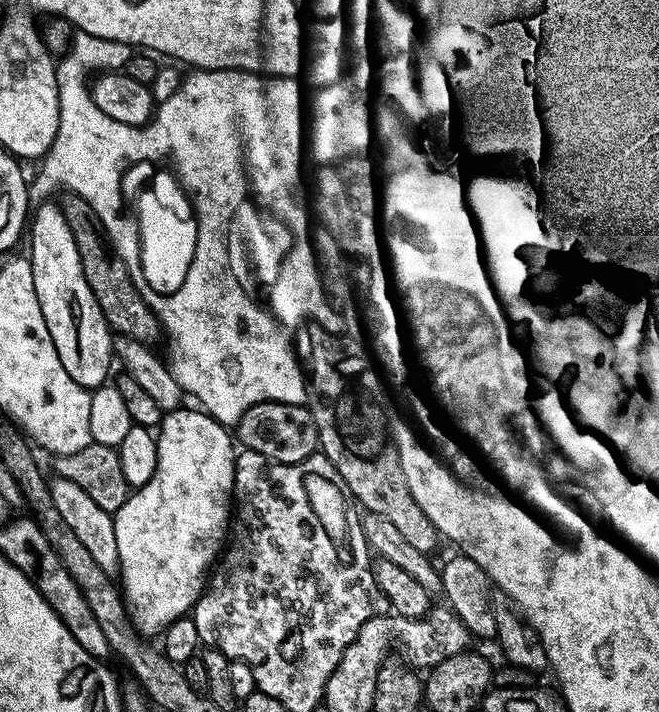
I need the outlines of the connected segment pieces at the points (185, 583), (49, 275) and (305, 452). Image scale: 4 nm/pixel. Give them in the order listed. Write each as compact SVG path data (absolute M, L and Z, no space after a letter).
M181 406L161 419L155 433L158 462L154 474L150 482L135 489L127 502L114 513L120 588L132 625L145 638L163 634L174 621L191 613L200 601L210 569L217 563L230 532L236 486L234 440L225 425L203 410L195 411Z
M41 206L35 209L34 217L30 220L30 232L32 228L32 252L30 259L34 270L34 290L38 294L38 306L42 306L42 318L46 318L46 330L50 330L50 338L54 342L54 350L58 350L58 358L78 382L78 386L89 390L95 390L103 385L109 378L108 367L114 364L112 349L113 333L108 327L106 318L90 290L86 286L86 278L82 274L82 262L78 258L78 250L74 246L72 232L68 229L68 223L64 220L63 211L47 212L48 208Z
M269 400L258 402L254 406L250 406L250 410L246 410L239 422L234 425L234 436L239 443L240 440L244 443L241 445L247 451L262 454L266 459L273 460L276 464L297 464L306 458L317 455L320 447L318 426L314 422L312 411L304 404L287 404L286 402L270 402Z

